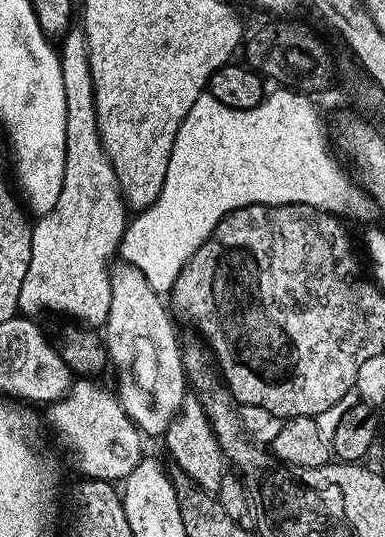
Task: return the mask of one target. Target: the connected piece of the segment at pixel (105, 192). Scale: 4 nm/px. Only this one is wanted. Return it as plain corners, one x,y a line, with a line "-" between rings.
65,60
61,71
67,100
63,192
59,192
55,208
40,215
33,226
31,264
27,264
27,276
23,276
23,288
19,288
17,309
25,316
50,310
66,314
66,319
86,328
101,328
111,312
109,261
118,253
125,234
127,207
99,136
91,64
88,60

